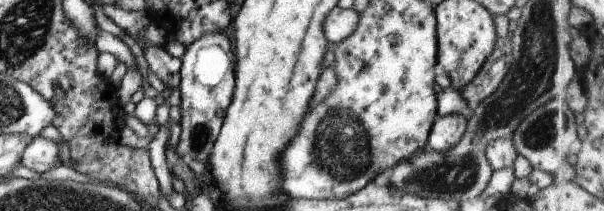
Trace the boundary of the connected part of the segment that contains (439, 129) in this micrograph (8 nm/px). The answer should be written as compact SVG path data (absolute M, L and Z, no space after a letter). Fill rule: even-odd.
M460 114L438 116L427 136L427 145L436 152L444 152L456 146L466 128L466 119Z

